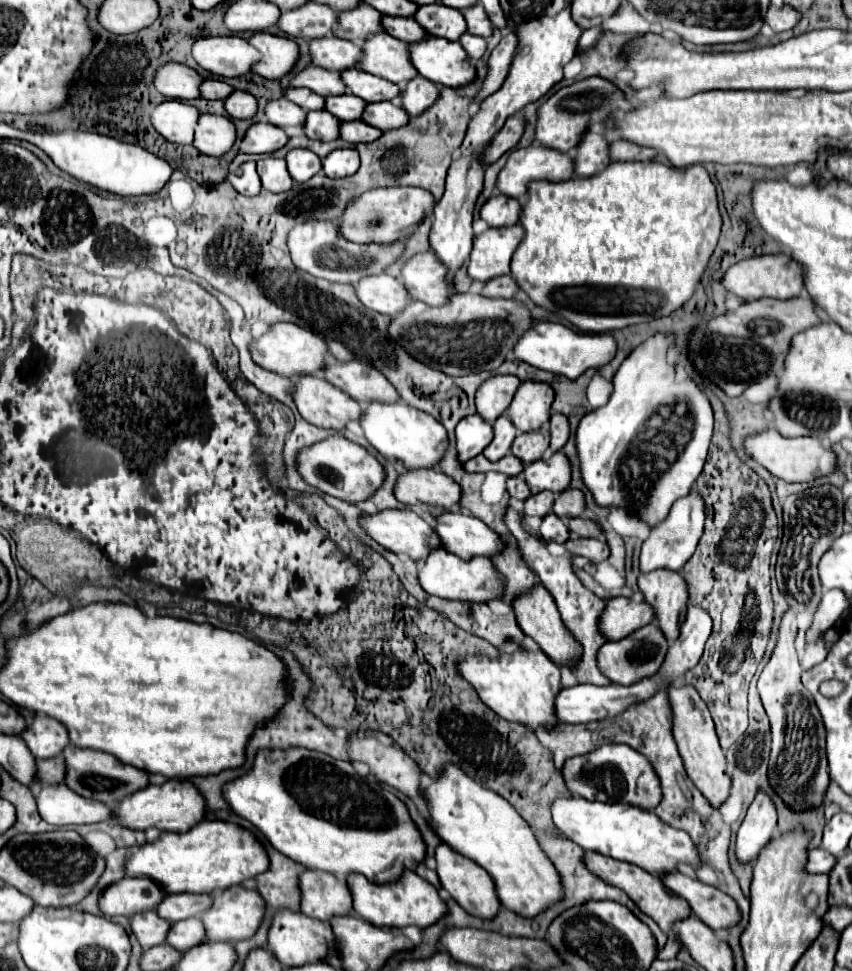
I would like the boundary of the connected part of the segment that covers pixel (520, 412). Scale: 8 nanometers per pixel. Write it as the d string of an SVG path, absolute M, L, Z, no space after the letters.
M522 382L508 408L508 414L518 430L532 432L548 422L552 400L554 400L554 390L550 384Z

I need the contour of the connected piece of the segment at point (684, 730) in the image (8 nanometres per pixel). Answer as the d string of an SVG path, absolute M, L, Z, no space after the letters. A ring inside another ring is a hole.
M670 686L668 696L670 696L672 712L674 712L674 740L678 744L680 756L684 760L686 772L688 772L690 780L694 782L694 786L710 802L710 806L720 808L726 802L726 798L730 796L732 778L726 772L726 758L718 744L710 712L708 712L704 700L698 696L698 692L692 686L682 686L682 688Z

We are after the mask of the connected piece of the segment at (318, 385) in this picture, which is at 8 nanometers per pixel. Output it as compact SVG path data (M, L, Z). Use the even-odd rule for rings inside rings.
M296 376L292 382L296 386L294 402L306 422L318 428L344 430L348 422L362 418L362 406L322 376Z

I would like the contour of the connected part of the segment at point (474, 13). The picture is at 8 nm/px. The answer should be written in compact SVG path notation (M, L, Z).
M480 2L476 6L464 8L462 12L464 12L464 18L466 18L470 34L476 34L476 36L482 36L482 38L490 38L492 36L492 22L488 20L488 16L486 16L486 12L484 12Z

